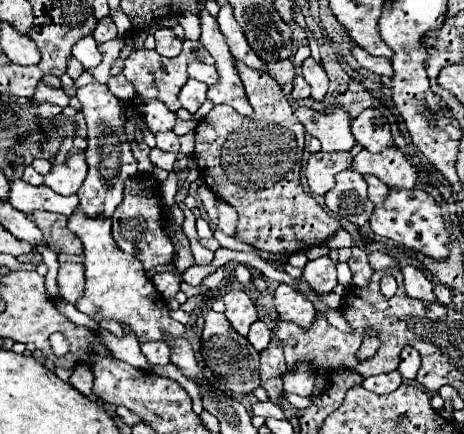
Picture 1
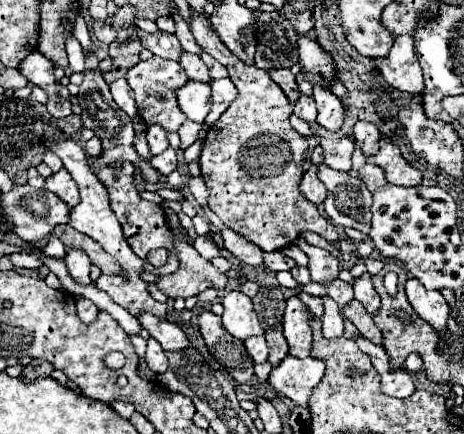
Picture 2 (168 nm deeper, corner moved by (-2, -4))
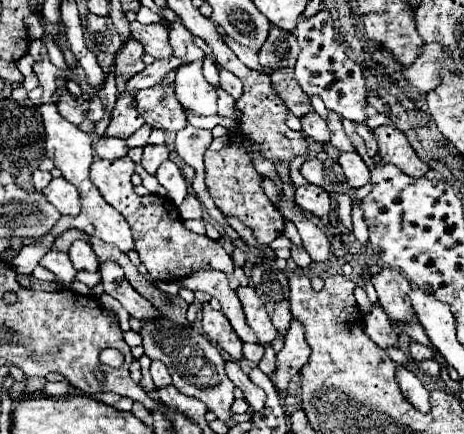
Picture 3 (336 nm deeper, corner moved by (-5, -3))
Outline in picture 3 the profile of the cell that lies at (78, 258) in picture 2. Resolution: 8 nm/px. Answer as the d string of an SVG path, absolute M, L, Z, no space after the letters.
M75 240L67 254L69 254L75 270L87 270L87 272L99 270L99 260L85 240Z

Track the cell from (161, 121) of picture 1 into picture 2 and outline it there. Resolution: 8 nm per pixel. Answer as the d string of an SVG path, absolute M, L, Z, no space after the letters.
M158 125L148 127L148 147L150 147L150 155L160 155L162 151L168 149L168 139L166 139L166 131Z

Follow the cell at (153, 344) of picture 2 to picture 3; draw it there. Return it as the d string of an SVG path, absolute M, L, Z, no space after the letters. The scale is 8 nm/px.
M153 360L153 362L151 362L151 376L153 376L153 382L155 382L157 388L171 384L171 376L169 376L165 364L159 362L159 360Z

